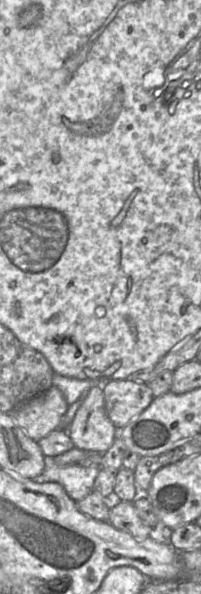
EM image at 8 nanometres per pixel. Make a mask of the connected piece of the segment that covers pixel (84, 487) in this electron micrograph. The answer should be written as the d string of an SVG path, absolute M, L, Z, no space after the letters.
M45 456L44 470L33 480L37 483L57 482L63 486L68 496L77 502L93 492L94 481L100 469L101 466L58 466L54 457Z

